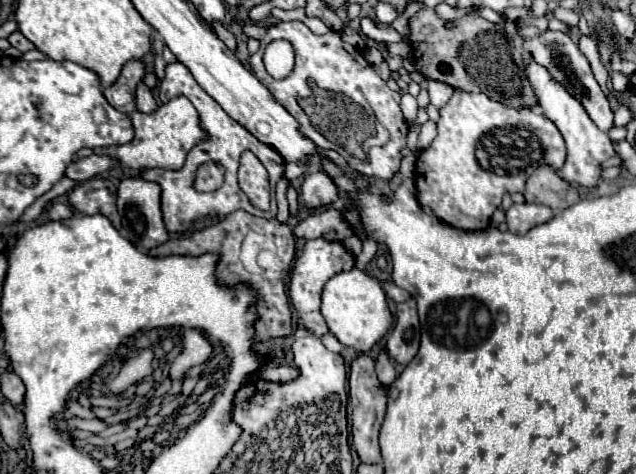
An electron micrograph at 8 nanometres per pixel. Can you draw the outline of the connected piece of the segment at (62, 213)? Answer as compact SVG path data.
M55 203L49 211L47 211L47 217L49 219L67 219L73 215L73 209L69 205L63 205L63 203Z

